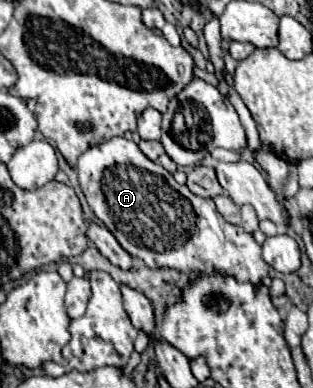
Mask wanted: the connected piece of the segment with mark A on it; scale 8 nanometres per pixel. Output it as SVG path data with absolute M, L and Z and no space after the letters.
M115 137L107 143L91 145L77 159L77 177L93 215L105 223L105 227L115 235L115 239L119 239L119 245L127 253L141 259L149 269L171 267L183 273L195 271L195 275L221 271L223 275L233 275L237 281L251 283L259 283L261 277L269 273L269 267L261 257L261 245L253 239L253 235L223 221L223 217L219 217L215 211L213 199L197 197L185 185L179 185L169 171L147 159L133 141Z

